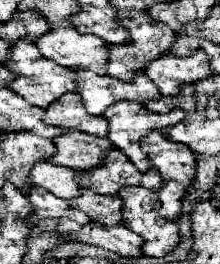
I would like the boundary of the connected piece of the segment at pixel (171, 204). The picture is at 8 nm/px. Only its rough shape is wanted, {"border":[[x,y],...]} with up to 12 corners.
{"border":[[150,130],[140,148],[162,176],[156,210],[178,220],[194,154]]}

